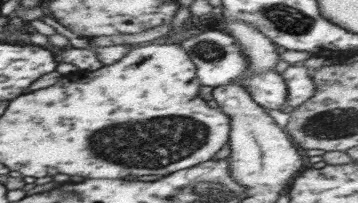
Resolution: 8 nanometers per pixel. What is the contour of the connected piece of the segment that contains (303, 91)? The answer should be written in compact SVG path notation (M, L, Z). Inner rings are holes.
M300 64L290 65L281 73L282 79L288 86L288 100L286 100L286 109L298 108L304 102L307 102L314 94L314 82L310 82L308 68Z

